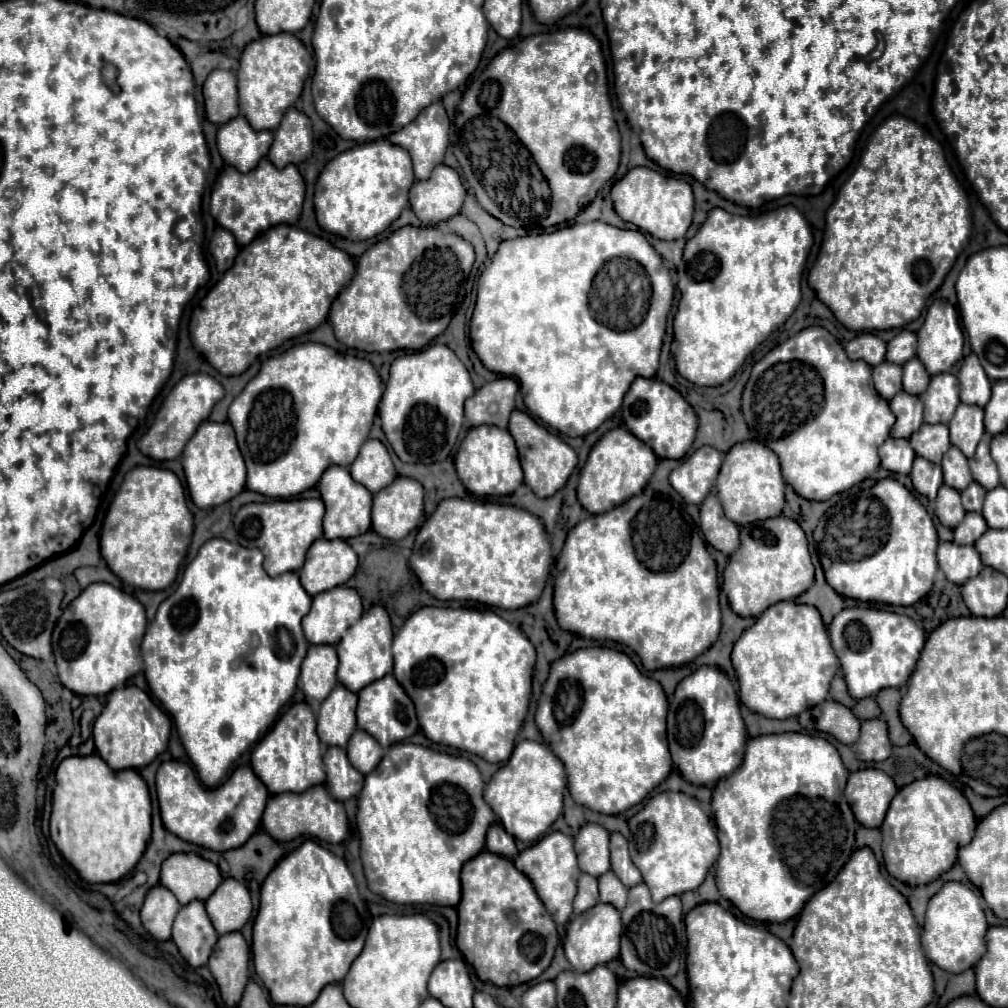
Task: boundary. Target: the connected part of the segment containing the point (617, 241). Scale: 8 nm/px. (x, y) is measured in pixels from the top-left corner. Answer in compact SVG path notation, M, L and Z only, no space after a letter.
M585 222L585 224L573 224L567 228L559 228L551 234L537 234L537 236L523 236L515 240L503 240L499 244L499 250L495 252L491 264L481 272L477 282L477 302L475 312L469 324L471 330L471 346L483 366L495 374L515 376L515 380L521 384L521 394L527 410L541 418L543 424L559 430L567 436L585 436L587 432L595 430L599 424L603 424L609 416L613 416L623 396L627 394L631 382L637 376L653 378L659 366L659 352L665 336L667 326L667 314L673 304L673 280L669 270L663 266L661 256L653 250L653 246L647 242L647 238L639 230L631 228L617 228L605 222Z

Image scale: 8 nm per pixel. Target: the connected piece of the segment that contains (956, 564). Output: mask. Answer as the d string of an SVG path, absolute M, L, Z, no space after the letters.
M953 542L939 544L937 562L953 584L963 584L963 580L977 576L983 568L981 556L973 546L957 546Z

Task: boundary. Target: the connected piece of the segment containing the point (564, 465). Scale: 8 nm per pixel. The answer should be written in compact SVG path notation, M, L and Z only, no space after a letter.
M521 410L511 412L511 420L509 420L507 430L511 432L511 436L513 436L515 444L517 444L517 450L519 450L519 458L521 458L523 472L525 472L525 484L539 498L549 498L559 488L563 488L567 478L569 478L569 474L577 466L575 450L569 444L565 444L559 436L555 436L549 430L545 430L543 426L539 426L529 414L525 414Z

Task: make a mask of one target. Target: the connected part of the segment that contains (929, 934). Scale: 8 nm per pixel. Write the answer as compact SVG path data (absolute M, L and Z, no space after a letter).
M945 882L943 888L929 900L921 930L921 946L927 960L937 964L941 970L959 974L981 960L985 952L985 932L987 920L979 894L961 882Z

